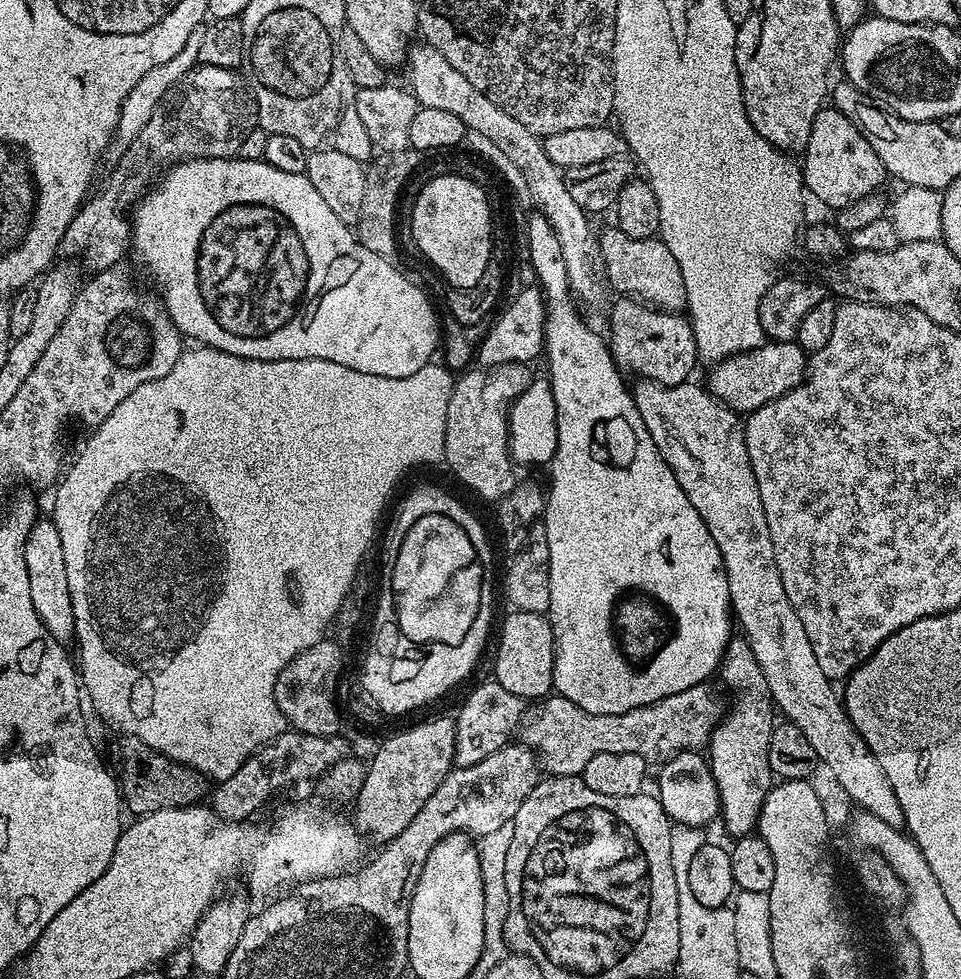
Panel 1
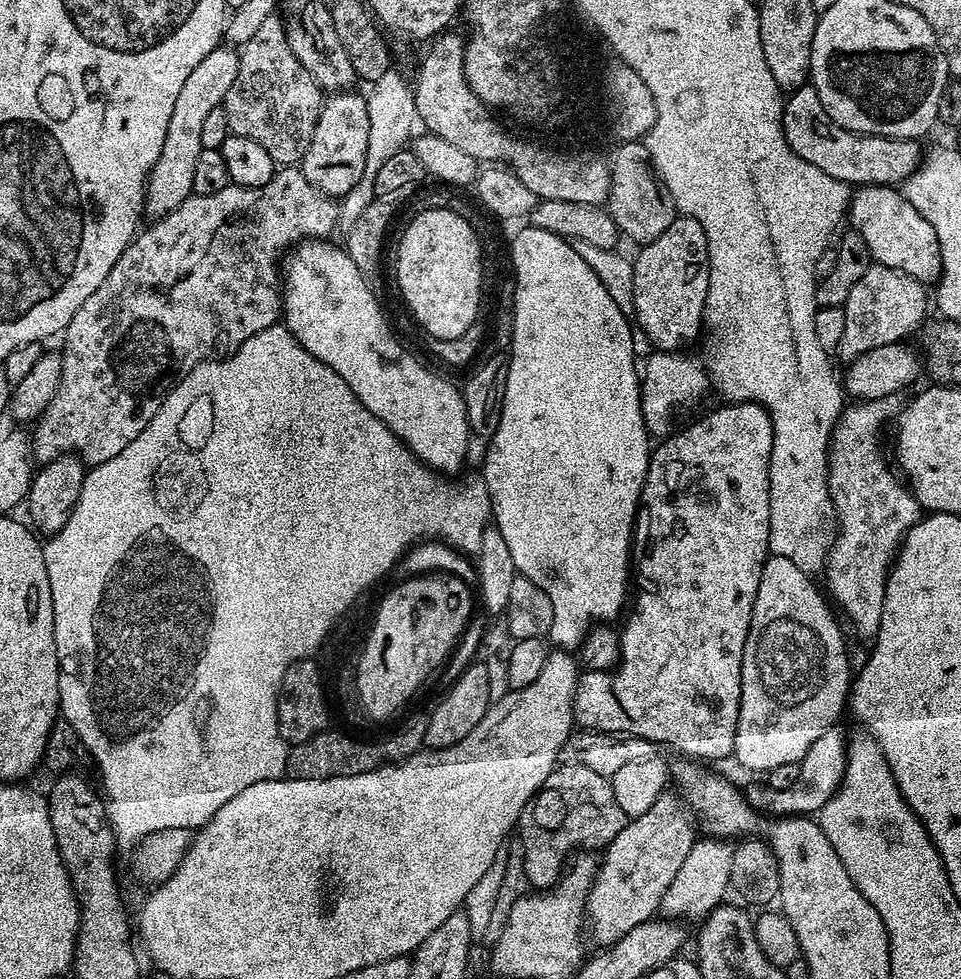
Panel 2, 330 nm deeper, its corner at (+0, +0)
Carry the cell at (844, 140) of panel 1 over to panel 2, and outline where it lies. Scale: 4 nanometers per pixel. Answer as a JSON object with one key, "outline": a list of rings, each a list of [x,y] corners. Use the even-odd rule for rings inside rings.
{"outline":[[[866,184],[857,187],[851,193],[846,216],[849,221],[852,219],[851,227],[862,238],[862,242],[866,242],[875,263],[890,266],[902,274],[913,276],[925,286],[935,285],[941,279],[944,267],[940,257],[938,234],[934,234],[934,226],[930,226],[930,222],[926,222],[926,218],[922,218],[922,214],[918,214],[914,206],[910,206],[903,191],[886,184]]]}

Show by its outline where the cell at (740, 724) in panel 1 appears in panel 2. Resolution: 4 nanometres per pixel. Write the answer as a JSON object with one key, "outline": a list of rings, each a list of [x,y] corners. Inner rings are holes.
{"outline":[[[736,402],[736,403],[733,403],[733,404],[732,404],[732,405],[731,405],[731,406],[724,406],[724,407],[728,407],[728,408],[716,408],[716,409],[714,409],[714,410],[713,410],[713,412],[712,412],[712,413],[710,413],[710,414],[709,414],[709,416],[704,416],[704,417],[702,417],[702,418],[701,418],[701,420],[696,420],[696,421],[694,421],[694,422],[693,422],[693,424],[692,424],[692,425],[690,425],[690,426],[689,426],[689,428],[688,428],[688,429],[686,429],[686,430],[685,430],[685,432],[679,432],[679,430],[676,430],[676,431],[673,431],[673,432],[672,432],[672,433],[671,433],[671,434],[669,434],[669,435],[667,435],[667,436],[665,436],[665,437],[663,437],[663,439],[661,439],[661,440],[660,440],[660,441],[659,441],[659,443],[657,443],[657,444],[660,444],[660,445],[658,445],[658,446],[657,446],[657,448],[656,448],[656,445],[655,445],[655,447],[653,447],[653,448],[652,448],[652,449],[651,449],[651,452],[650,452],[650,455],[649,455],[649,457],[648,457],[648,473],[647,473],[647,474],[646,474],[646,478],[645,478],[645,479],[644,479],[644,488],[643,488],[643,490],[642,490],[642,491],[641,491],[641,492],[639,492],[639,493],[638,493],[638,507],[637,507],[637,510],[636,510],[636,523],[635,523],[635,525],[634,525],[634,576],[635,576],[635,580],[634,580],[634,584],[635,584],[635,587],[636,587],[636,584],[637,584],[637,586],[638,586],[638,587],[640,587],[640,592],[641,592],[641,596],[640,596],[640,597],[638,597],[638,598],[637,598],[637,600],[636,600],[636,605],[634,605],[634,604],[635,604],[635,600],[634,600],[634,603],[633,603],[633,604],[632,604],[632,605],[631,605],[631,608],[632,608],[632,607],[633,607],[633,608],[632,608],[632,613],[630,613],[630,612],[631,612],[631,608],[630,608],[630,611],[629,611],[629,612],[628,612],[628,613],[627,613],[627,616],[628,616],[628,615],[629,615],[629,616],[628,616],[628,621],[626,621],[626,620],[627,620],[627,616],[626,616],[626,619],[625,619],[625,620],[624,620],[624,621],[623,621],[623,624],[624,624],[624,623],[625,623],[625,624],[624,624],[624,628],[623,628],[623,627],[621,627],[621,628],[620,628],[620,629],[619,629],[619,633],[620,633],[620,663],[619,663],[619,664],[617,664],[617,665],[616,665],[616,667],[615,667],[615,669],[614,669],[614,670],[613,670],[613,671],[611,671],[611,672],[589,672],[589,671],[587,671],[587,670],[584,670],[584,671],[581,671],[581,672],[580,672],[580,673],[579,673],[579,676],[578,676],[578,679],[577,679],[577,682],[576,682],[576,693],[575,693],[575,694],[574,694],[574,702],[573,702],[573,703],[572,703],[572,714],[573,714],[573,717],[574,717],[574,720],[575,720],[575,723],[576,723],[576,724],[577,724],[577,725],[579,725],[579,727],[580,727],[580,728],[581,728],[581,729],[584,729],[584,730],[587,730],[587,731],[589,731],[589,732],[615,732],[615,733],[617,733],[617,734],[623,734],[623,735],[626,735],[626,736],[637,736],[637,737],[638,737],[638,738],[646,738],[646,739],[647,739],[647,740],[650,740],[650,741],[652,741],[652,743],[653,743],[653,744],[655,744],[655,745],[657,745],[657,746],[663,746],[663,744],[669,744],[669,746],[670,746],[670,747],[672,747],[672,748],[677,748],[677,750],[678,750],[678,751],[680,751],[680,752],[684,752],[684,753],[680,753],[680,754],[683,754],[683,755],[684,755],[684,756],[685,756],[685,757],[688,757],[688,758],[695,758],[695,759],[696,759],[696,760],[697,760],[697,761],[700,761],[700,762],[706,762],[706,761],[704,761],[704,760],[724,760],[724,759],[726,759],[726,758],[727,758],[727,756],[728,756],[728,759],[729,759],[729,757],[731,757],[731,756],[732,756],[732,755],[733,755],[733,753],[735,753],[735,751],[736,751],[736,731],[737,731],[737,730],[738,730],[738,714],[739,714],[739,713],[740,713],[740,695],[741,695],[741,694],[742,694],[742,662],[743,662],[743,658],[744,658],[744,651],[745,651],[745,650],[746,650],[746,638],[747,638],[747,637],[748,637],[748,631],[749,631],[749,630],[750,630],[750,622],[751,622],[751,621],[752,621],[752,611],[753,611],[753,610],[754,610],[754,602],[755,602],[755,601],[756,601],[756,599],[757,599],[757,598],[758,598],[758,582],[759,582],[759,581],[760,581],[760,579],[761,579],[761,578],[762,578],[762,570],[763,570],[763,569],[764,569],[764,564],[765,564],[765,563],[766,563],[766,562],[767,562],[767,560],[768,560],[768,557],[769,557],[769,555],[770,555],[770,553],[769,553],[769,550],[768,550],[768,539],[769,539],[769,538],[770,538],[770,494],[769,494],[769,493],[768,493],[768,491],[769,491],[769,490],[770,490],[770,454],[771,454],[771,453],[772,453],[772,443],[773,443],[773,442],[774,442],[774,430],[773,430],[773,429],[772,429],[772,415],[770,415],[770,413],[768,413],[768,411],[767,411],[767,410],[766,410],[766,409],[765,409],[765,408],[764,408],[764,407],[762,407],[762,405],[761,405],[761,404],[750,404],[750,403],[747,403],[747,402]]]}

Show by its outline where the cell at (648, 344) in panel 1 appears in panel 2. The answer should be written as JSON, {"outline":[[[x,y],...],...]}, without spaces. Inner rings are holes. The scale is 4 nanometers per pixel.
{"outline":[[[677,215],[677,218],[674,222],[670,222],[670,226],[666,226],[666,231],[663,234],[658,234],[658,238],[654,238],[654,242],[650,242],[649,244],[643,245],[639,249],[640,252],[637,256],[634,256],[632,260],[632,269],[634,270],[634,310],[636,311],[636,315],[634,317],[635,323],[638,325],[639,331],[644,332],[650,338],[650,342],[654,345],[659,351],[662,352],[679,352],[681,350],[687,349],[687,344],[691,342],[692,339],[695,338],[696,335],[699,334],[700,328],[702,332],[702,325],[705,323],[704,319],[704,307],[706,306],[706,294],[708,293],[708,279],[710,278],[710,270],[708,269],[708,243],[706,242],[706,230],[702,230],[702,222],[698,222],[694,218],[690,218],[689,216]]]}

